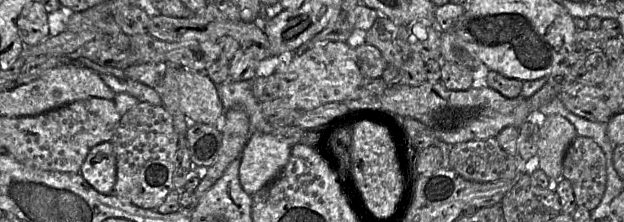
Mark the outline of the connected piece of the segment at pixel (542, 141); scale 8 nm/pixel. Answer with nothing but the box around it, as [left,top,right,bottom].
[537,115,578,180]

